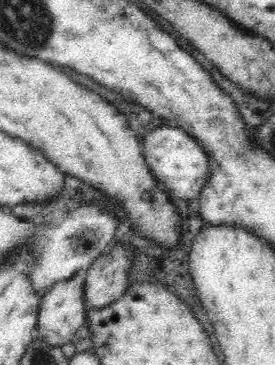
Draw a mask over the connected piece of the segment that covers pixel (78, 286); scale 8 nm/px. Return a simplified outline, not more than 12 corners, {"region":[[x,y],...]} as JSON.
{"region":[[78,270],[41,298],[38,336],[70,342],[85,324],[85,278]]}

